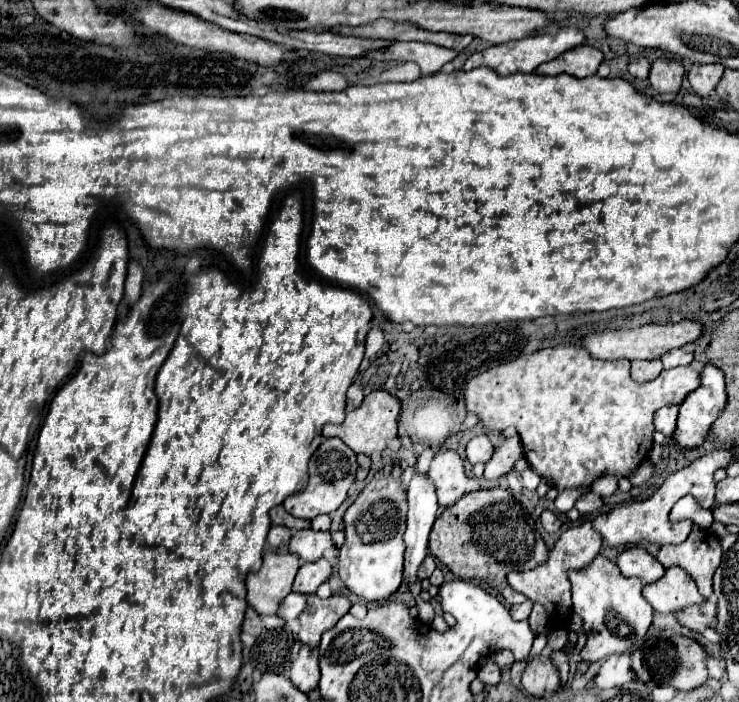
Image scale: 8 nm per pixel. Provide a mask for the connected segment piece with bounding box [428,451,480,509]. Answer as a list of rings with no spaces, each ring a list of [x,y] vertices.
[[[456,451],[438,453],[428,469],[428,479],[436,487],[440,509],[450,509],[466,493],[480,489],[476,479],[466,477],[464,461]]]

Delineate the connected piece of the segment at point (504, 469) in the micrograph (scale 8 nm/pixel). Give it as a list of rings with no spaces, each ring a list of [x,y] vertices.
[[[518,435],[512,437],[512,439],[504,439],[504,441],[496,447],[492,459],[486,463],[484,479],[486,479],[486,481],[492,481],[492,483],[498,481],[498,479],[502,479],[502,477],[514,467],[514,463],[516,463],[522,455],[524,455],[524,451],[522,451],[522,445],[520,445]]]

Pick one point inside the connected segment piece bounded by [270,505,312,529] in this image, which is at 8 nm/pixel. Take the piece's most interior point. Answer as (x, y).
(280, 516)

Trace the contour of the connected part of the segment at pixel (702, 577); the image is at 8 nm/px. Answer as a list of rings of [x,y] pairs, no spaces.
[[[696,529],[688,535],[688,539],[680,545],[666,545],[666,547],[660,547],[656,559],[668,569],[668,567],[682,567],[686,569],[686,573],[696,581],[700,593],[708,599],[712,595],[712,577],[714,577],[714,571],[716,567],[720,565],[722,561],[722,547],[720,547],[720,541],[718,537],[714,535],[712,529]]]

